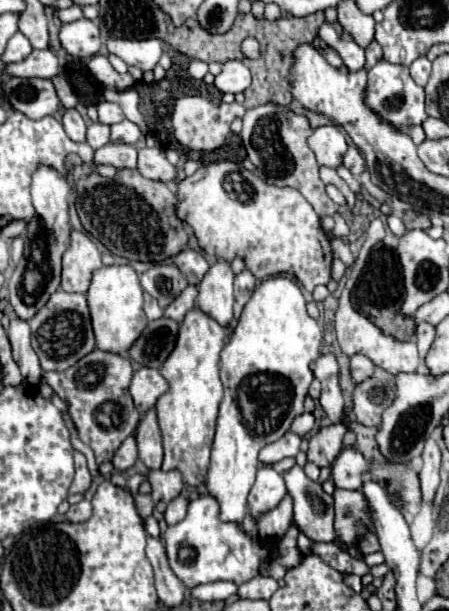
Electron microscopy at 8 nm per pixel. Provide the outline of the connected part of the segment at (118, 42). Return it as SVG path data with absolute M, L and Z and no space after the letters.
M110 38L106 42L106 48L110 54L116 54L122 58L128 66L136 66L142 72L154 70L162 56L162 42L156 38L150 40L122 40L122 38Z

